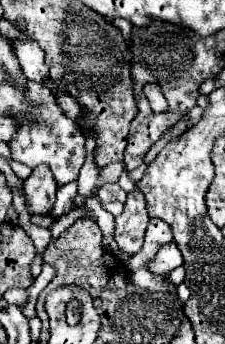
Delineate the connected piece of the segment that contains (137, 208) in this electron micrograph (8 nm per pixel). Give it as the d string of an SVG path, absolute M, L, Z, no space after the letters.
M136 186L126 200L124 212L116 218L116 234L114 240L118 242L118 248L122 254L136 254L142 248L144 232L150 222L148 208L146 208L146 198L142 190Z

